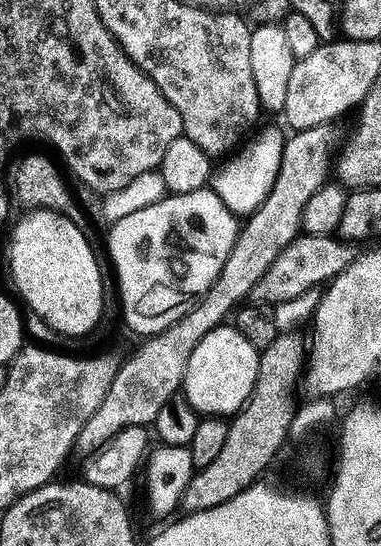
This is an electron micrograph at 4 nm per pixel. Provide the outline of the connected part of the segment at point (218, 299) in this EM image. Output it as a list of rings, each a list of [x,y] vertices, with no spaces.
[[[335,125],[310,128],[309,131],[293,133],[285,141],[282,168],[278,172],[278,180],[267,200],[243,223],[238,240],[234,244],[234,252],[230,252],[230,260],[226,260],[226,268],[222,268],[218,280],[208,289],[208,293],[203,295],[202,301],[193,306],[192,311],[182,321],[175,322],[168,330],[163,330],[161,334],[141,341],[144,343],[137,348],[136,355],[129,362],[125,361],[121,365],[114,384],[110,384],[110,392],[106,396],[106,400],[102,400],[102,408],[98,408],[98,412],[94,412],[94,416],[88,421],[86,428],[82,428],[78,443],[81,451],[84,449],[90,450],[89,452],[99,452],[108,446],[113,438],[118,437],[120,433],[131,426],[151,427],[158,420],[158,412],[162,412],[162,408],[166,408],[166,404],[170,404],[170,400],[181,393],[186,368],[190,368],[190,356],[194,356],[198,344],[202,344],[202,340],[206,340],[206,336],[210,336],[210,332],[225,325],[236,311],[255,295],[256,285],[266,276],[268,271],[274,268],[274,262],[278,260],[283,250],[290,248],[296,238],[301,236],[304,228],[306,204],[310,204],[311,198],[323,186],[329,185],[330,175],[334,170],[334,151],[337,149],[336,141],[340,138],[336,129]]]

